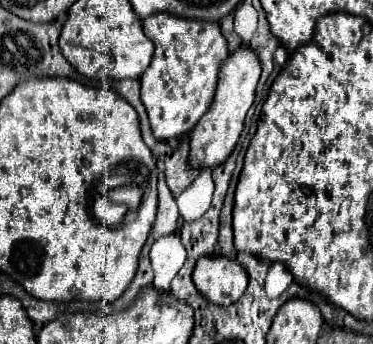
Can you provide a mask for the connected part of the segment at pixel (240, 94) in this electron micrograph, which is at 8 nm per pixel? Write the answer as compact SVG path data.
M250 47L236 49L226 59L218 75L214 103L190 133L190 165L200 169L214 169L230 157L244 129L244 117L254 103L254 91L256 91L258 79L260 79L260 61Z

